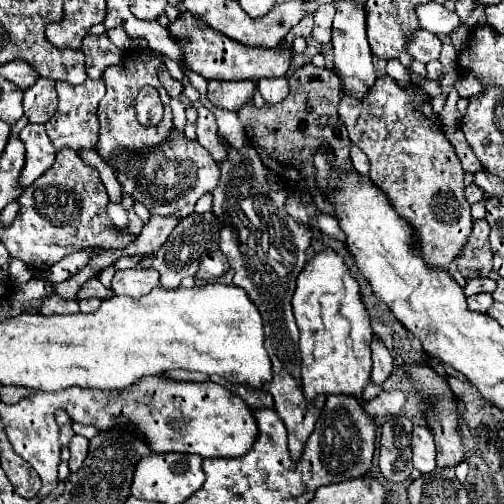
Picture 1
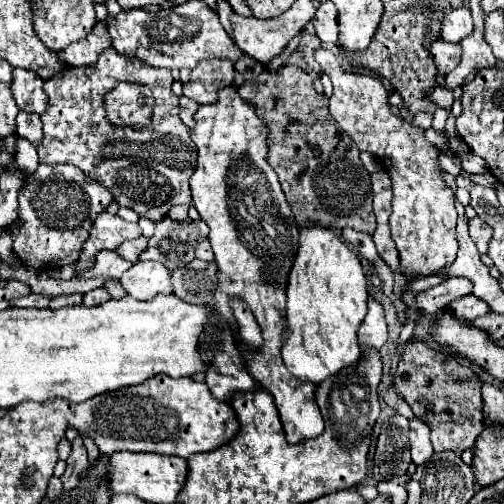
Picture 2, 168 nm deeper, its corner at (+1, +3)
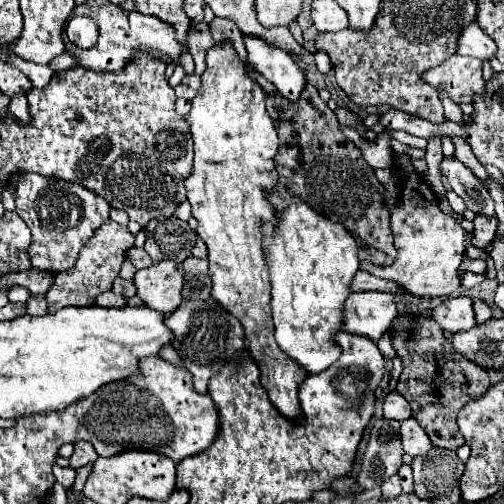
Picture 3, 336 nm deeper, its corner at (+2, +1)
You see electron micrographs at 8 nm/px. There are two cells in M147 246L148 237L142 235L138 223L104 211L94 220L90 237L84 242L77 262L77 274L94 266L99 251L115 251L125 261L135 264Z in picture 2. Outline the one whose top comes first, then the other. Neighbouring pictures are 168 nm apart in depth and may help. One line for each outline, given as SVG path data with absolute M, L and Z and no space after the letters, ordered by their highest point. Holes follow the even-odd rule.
M106 211L99 213L92 224L90 237L84 242L80 259L77 262L77 274L94 266L97 253L103 250L115 251L116 247L127 240L142 235L138 223L128 222L120 216Z
M140 235L140 237L124 241L115 249L115 253L122 257L125 261L135 264L139 261L139 256L148 246L148 237Z

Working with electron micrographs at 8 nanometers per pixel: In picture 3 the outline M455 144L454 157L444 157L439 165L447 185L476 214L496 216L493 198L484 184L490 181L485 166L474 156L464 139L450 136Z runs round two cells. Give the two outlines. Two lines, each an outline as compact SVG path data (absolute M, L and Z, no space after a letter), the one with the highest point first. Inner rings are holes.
M450 136L450 139L455 144L454 157L469 167L473 175L476 175L482 184L487 184L490 181L490 176L487 174L485 166L474 156L471 146L468 146L465 140L459 137Z
M444 157L439 169L442 177L447 179L447 185L465 202L466 209L471 209L476 214L496 216L491 194L457 157Z

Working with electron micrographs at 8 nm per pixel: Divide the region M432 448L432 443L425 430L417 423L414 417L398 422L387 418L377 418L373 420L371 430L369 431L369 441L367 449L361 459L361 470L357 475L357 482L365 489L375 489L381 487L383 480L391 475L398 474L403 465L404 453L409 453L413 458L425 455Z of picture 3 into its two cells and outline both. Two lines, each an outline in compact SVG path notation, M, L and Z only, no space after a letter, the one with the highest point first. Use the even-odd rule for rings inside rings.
M414 417L400 422L400 435L403 452L413 458L425 455L432 448L429 436Z
M387 418L373 420L357 482L368 490L381 487L383 480L398 474L403 455L400 422Z

